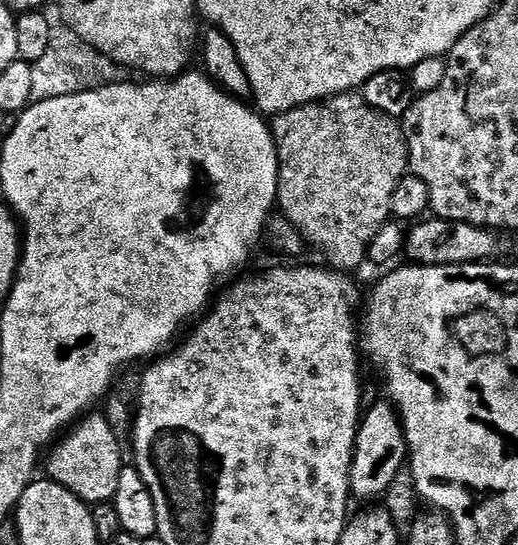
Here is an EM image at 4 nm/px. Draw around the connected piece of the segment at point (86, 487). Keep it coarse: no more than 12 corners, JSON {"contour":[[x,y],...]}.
{"contour":[[100,413],[48,451],[52,481],[112,503],[123,442]]}

